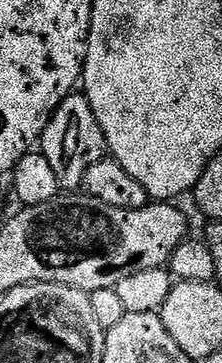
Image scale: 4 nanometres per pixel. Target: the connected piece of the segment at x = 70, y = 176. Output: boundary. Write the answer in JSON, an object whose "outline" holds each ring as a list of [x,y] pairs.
{"outline":[[[72,92],[67,95],[51,111],[50,119],[52,123],[48,127],[45,125],[42,130],[42,142],[44,138],[44,147],[42,153],[44,159],[55,166],[58,171],[61,187],[68,186],[79,187],[84,179],[84,174],[94,164],[102,161],[106,154],[104,137],[97,124],[96,117],[93,116],[92,109],[88,101],[78,92]]]}

